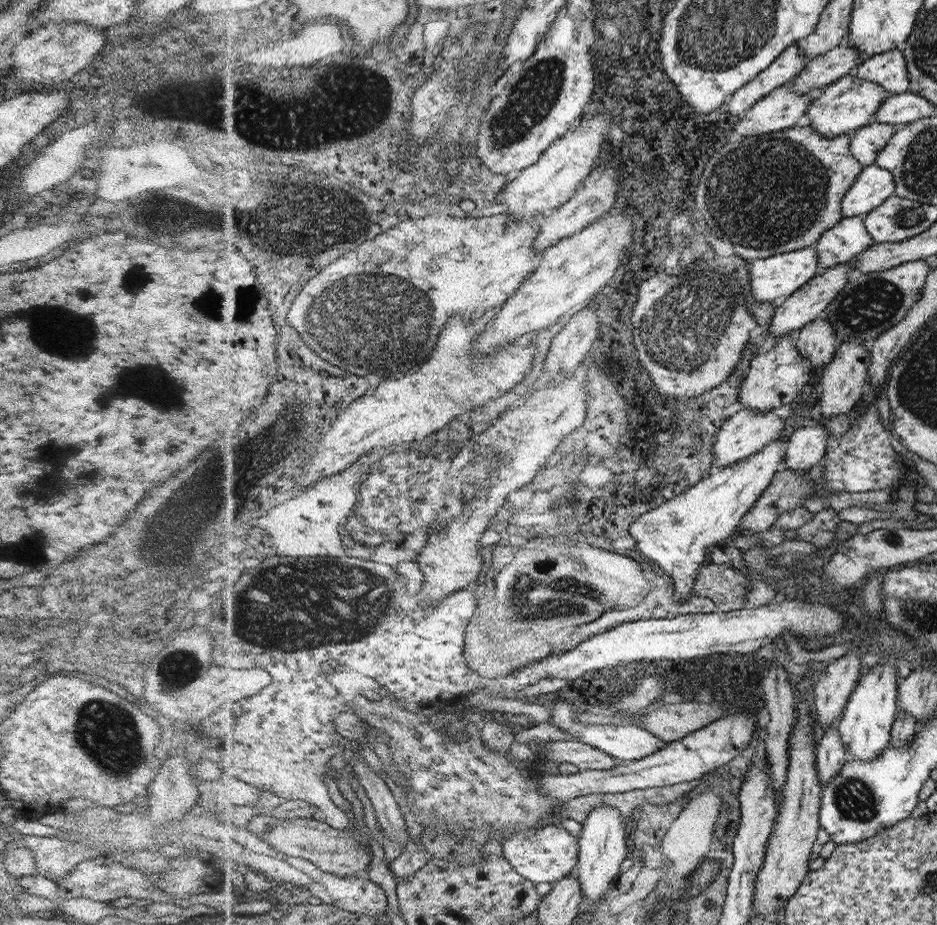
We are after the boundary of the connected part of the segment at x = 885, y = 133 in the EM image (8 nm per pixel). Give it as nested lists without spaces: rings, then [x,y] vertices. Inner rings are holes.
[[[872,122],[852,133],[852,154],[862,163],[864,168],[875,162],[876,157],[895,134],[896,128],[889,124]]]

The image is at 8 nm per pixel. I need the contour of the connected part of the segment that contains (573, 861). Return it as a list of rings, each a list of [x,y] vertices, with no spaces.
[[[544,825],[537,828],[533,835],[512,835],[501,840],[503,857],[512,865],[512,868],[530,880],[530,882],[550,882],[564,878],[568,873],[576,871],[579,862],[578,838],[570,835],[560,825]]]

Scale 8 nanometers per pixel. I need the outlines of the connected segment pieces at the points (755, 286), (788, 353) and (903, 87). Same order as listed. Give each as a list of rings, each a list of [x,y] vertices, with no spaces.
[[[814,246],[804,247],[791,253],[775,254],[773,257],[756,259],[749,266],[752,297],[756,302],[761,303],[772,303],[782,296],[787,299],[815,276],[818,265],[820,265],[819,252]]]
[[[796,332],[786,333],[776,339],[771,350],[765,354],[756,354],[750,361],[748,374],[740,386],[742,390],[739,392],[738,402],[742,402],[745,409],[754,409],[758,412],[786,406],[798,396],[798,392],[808,382],[810,370],[811,362],[797,349]]]
[[[902,48],[866,58],[858,66],[857,77],[878,83],[890,95],[902,94],[908,90],[907,60]]]

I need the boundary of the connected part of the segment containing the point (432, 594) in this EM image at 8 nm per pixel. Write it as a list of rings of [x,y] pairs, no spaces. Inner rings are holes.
[[[476,494],[466,503],[468,504],[464,511],[466,516],[461,516],[460,520],[452,522],[448,532],[436,530],[434,540],[430,542],[430,546],[426,548],[426,552],[422,554],[422,560],[420,560],[427,584],[418,595],[427,607],[435,607],[444,597],[457,590],[469,588],[478,580],[478,572],[482,568],[482,558],[476,552],[476,544],[484,534],[484,530],[488,528],[490,518],[494,518],[498,508],[502,508],[502,504],[506,502],[506,496],[508,494]]]

